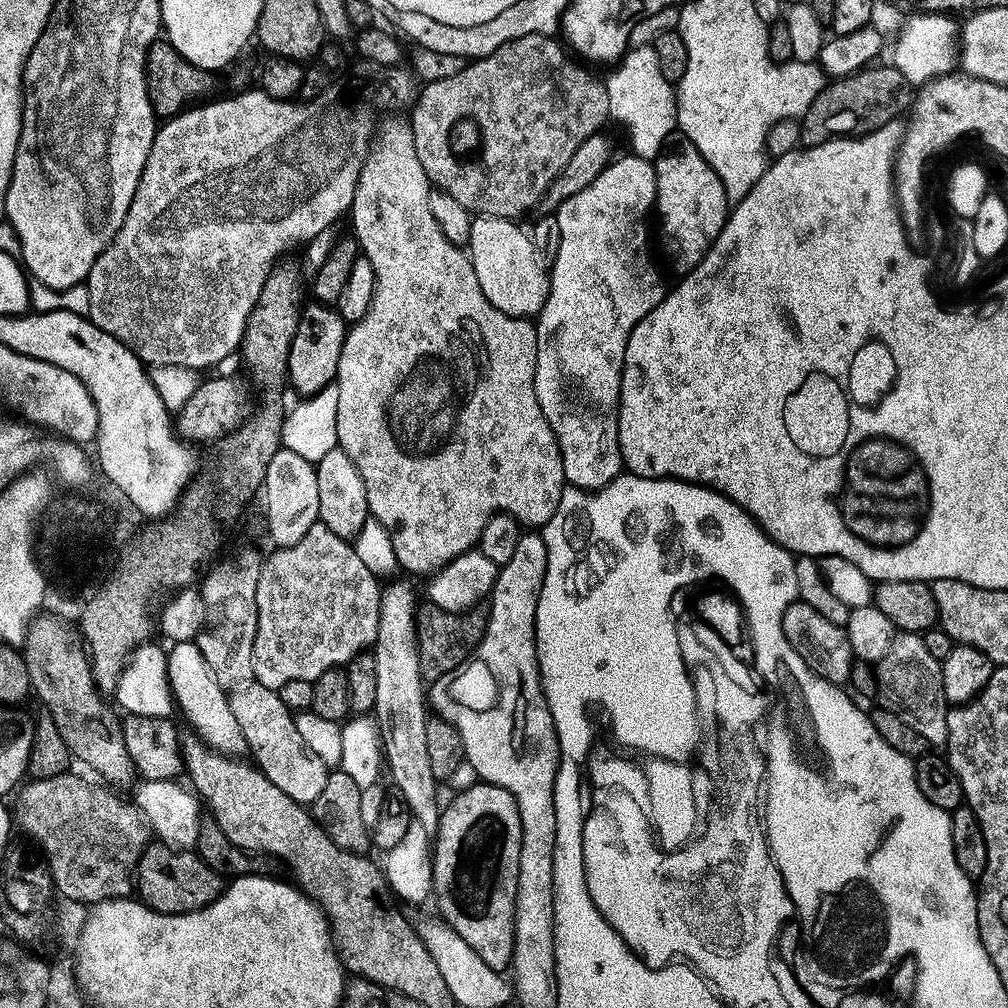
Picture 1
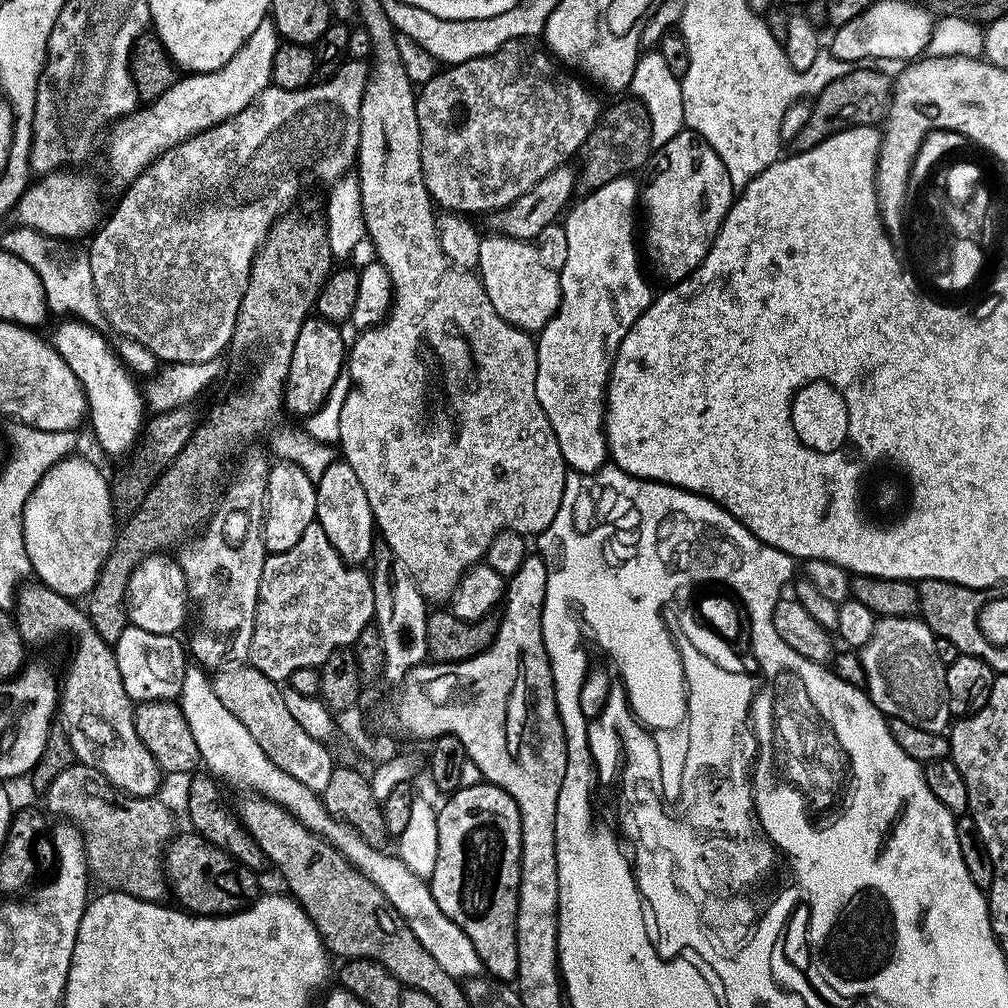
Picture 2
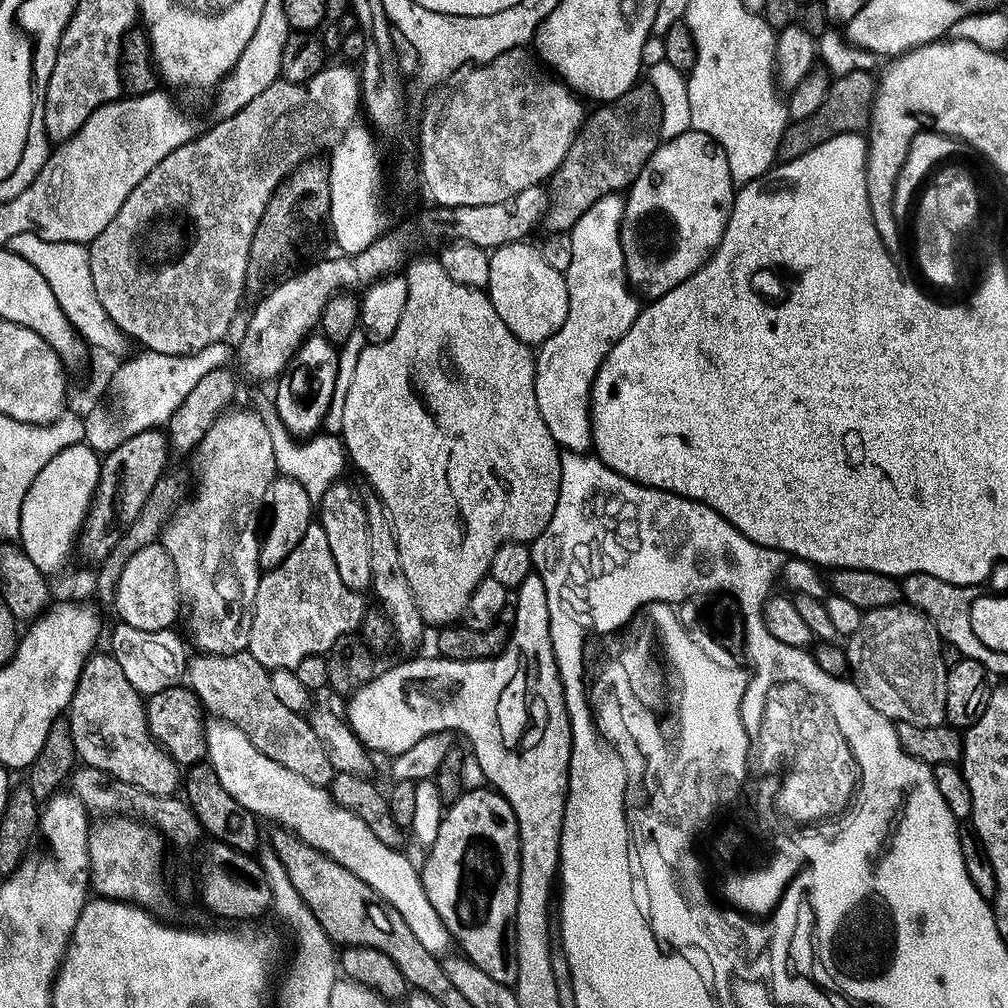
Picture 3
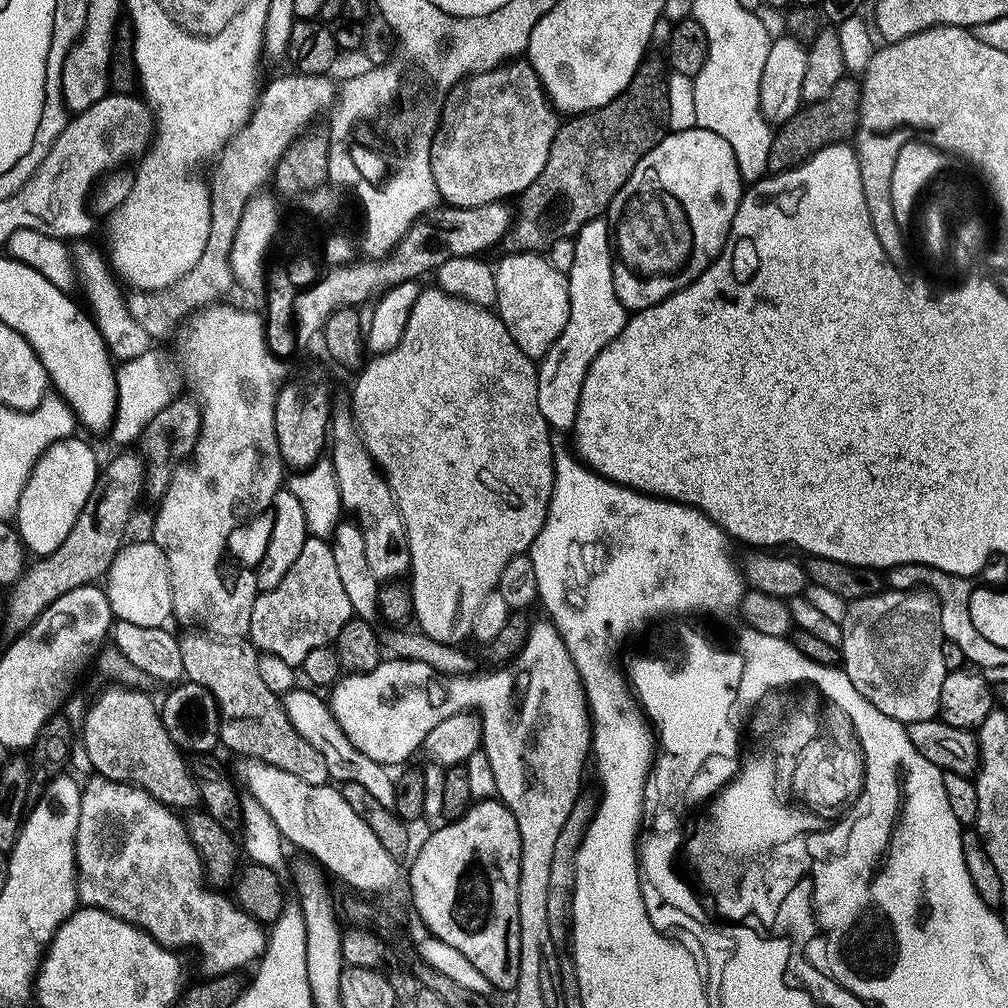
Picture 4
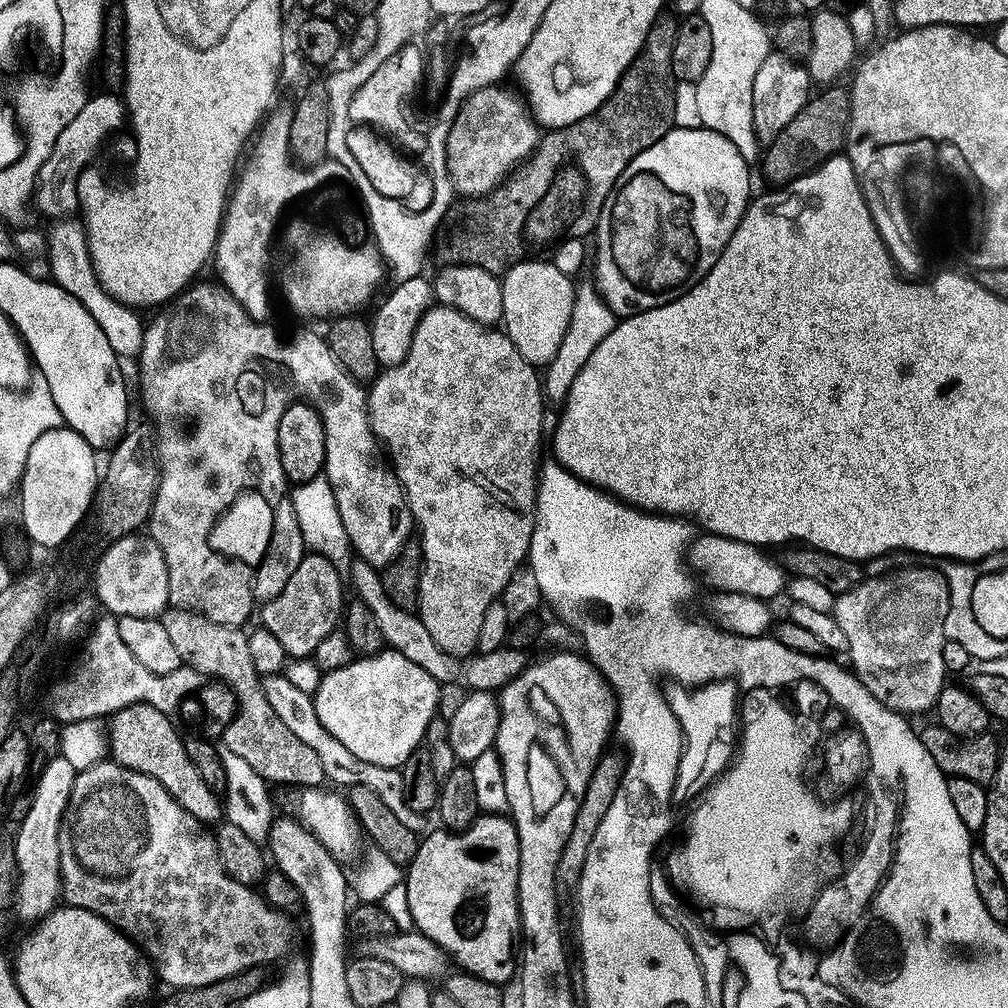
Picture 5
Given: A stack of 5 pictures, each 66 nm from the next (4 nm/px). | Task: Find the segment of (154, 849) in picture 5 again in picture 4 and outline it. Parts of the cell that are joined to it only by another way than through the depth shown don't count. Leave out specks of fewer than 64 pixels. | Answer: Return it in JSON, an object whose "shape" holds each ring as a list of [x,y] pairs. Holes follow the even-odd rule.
{"shape":[[[99,774],[92,777],[80,793],[76,831],[77,901],[83,907],[101,908],[136,928],[143,928],[166,948],[181,950],[193,944],[200,951],[200,960],[209,977],[235,973],[243,964],[259,961],[266,947],[265,925],[240,907],[231,895],[223,896],[223,891],[206,883],[204,863],[187,832],[185,821],[134,784],[105,780]]]}

